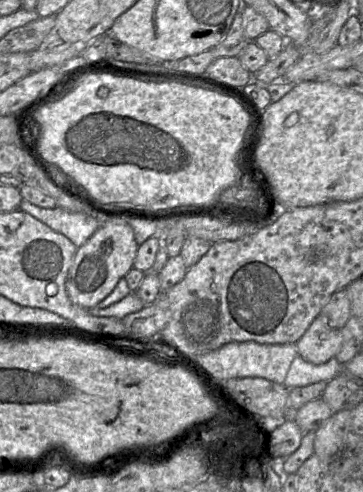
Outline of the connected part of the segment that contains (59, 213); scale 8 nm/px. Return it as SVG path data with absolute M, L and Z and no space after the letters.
M22 199L19 209L66 236L77 248L82 246L101 225L101 218L97 216L73 213L60 207L42 208L25 199Z

